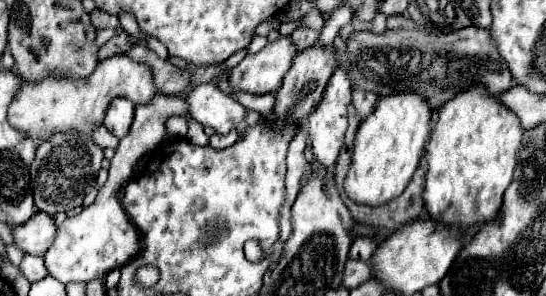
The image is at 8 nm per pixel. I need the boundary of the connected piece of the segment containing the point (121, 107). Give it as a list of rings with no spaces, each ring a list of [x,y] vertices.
[[[114,99],[106,111],[104,117],[104,125],[118,137],[122,139],[122,135],[126,135],[126,131],[130,131],[130,123],[134,119],[134,103],[130,103],[130,99]]]

